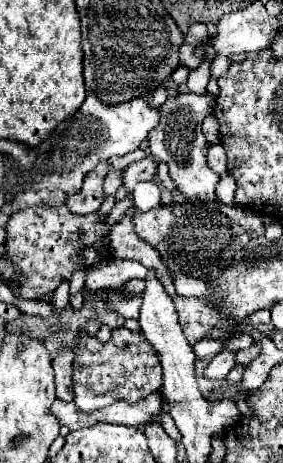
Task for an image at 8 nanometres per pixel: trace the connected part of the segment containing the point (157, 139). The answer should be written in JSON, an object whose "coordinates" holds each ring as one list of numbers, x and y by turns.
{"coordinates":[[178,94,174,98,168,98,162,104,162,118,158,122,158,126,150,132,148,136,148,146,152,150,152,154,158,160,168,160,170,166,170,178,176,184,176,190,188,200,194,202,194,198,198,198,202,204,218,204,218,196,216,196,216,186,220,182,220,176,212,172,212,168,208,166,206,160,206,138,202,134,202,120,206,116,212,114,216,98,212,94,200,96,200,94]]}

